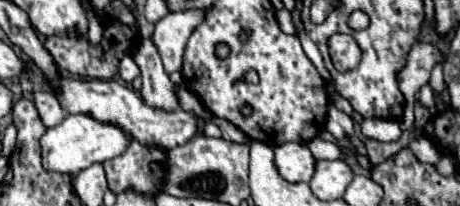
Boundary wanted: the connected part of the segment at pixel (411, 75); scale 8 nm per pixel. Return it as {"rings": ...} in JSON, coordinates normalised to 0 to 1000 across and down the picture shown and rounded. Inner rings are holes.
{"rings":[[[904,204],[891,233],[891,252],[883,262],[883,311],[861,359],[870,447],[883,476],[883,510],[870,587],[874,636],[900,621],[900,500],[904,495],[904,466],[909,466],[913,427],[922,408],[930,408],[935,340],[939,340],[939,320],[952,291],[961,291],[957,243],[948,223],[939,223],[939,214],[930,214],[930,204]]]}

